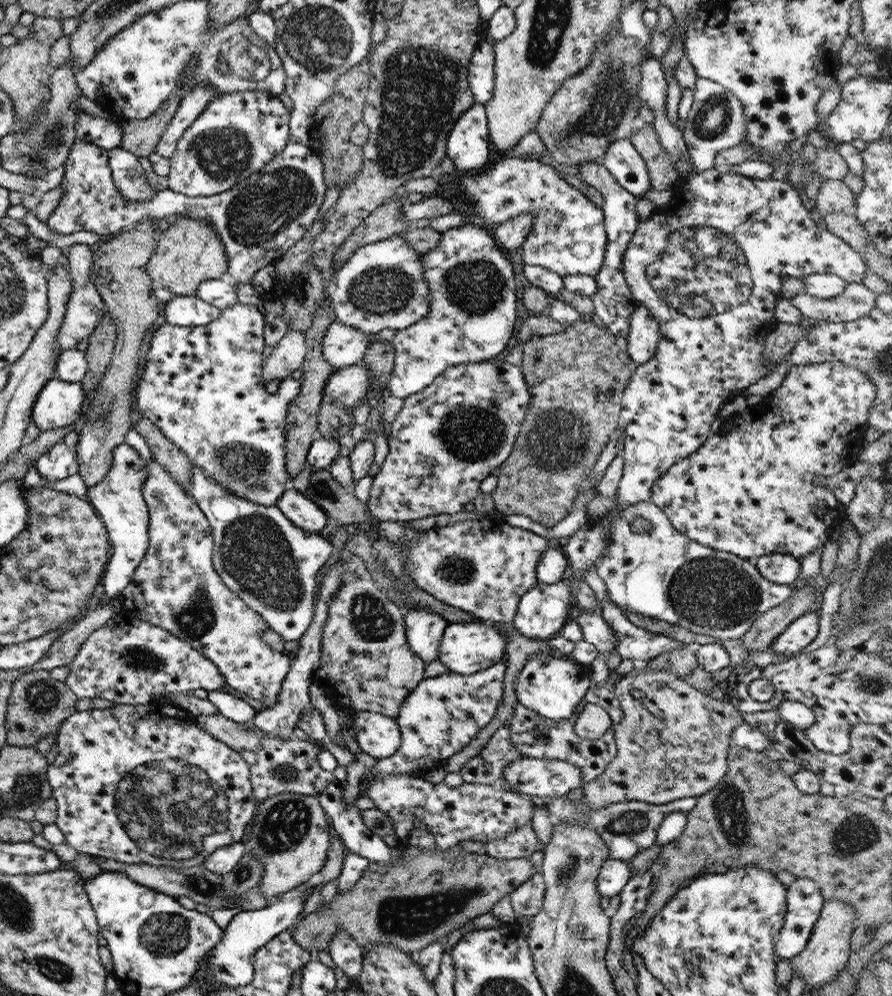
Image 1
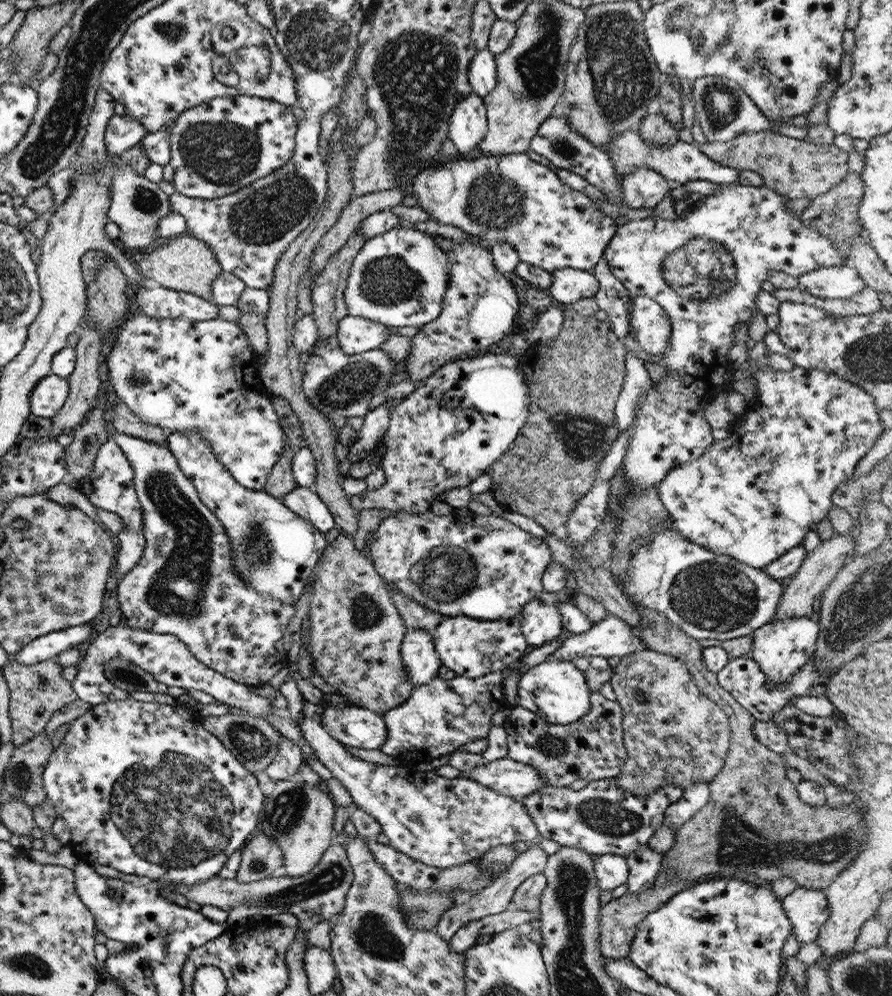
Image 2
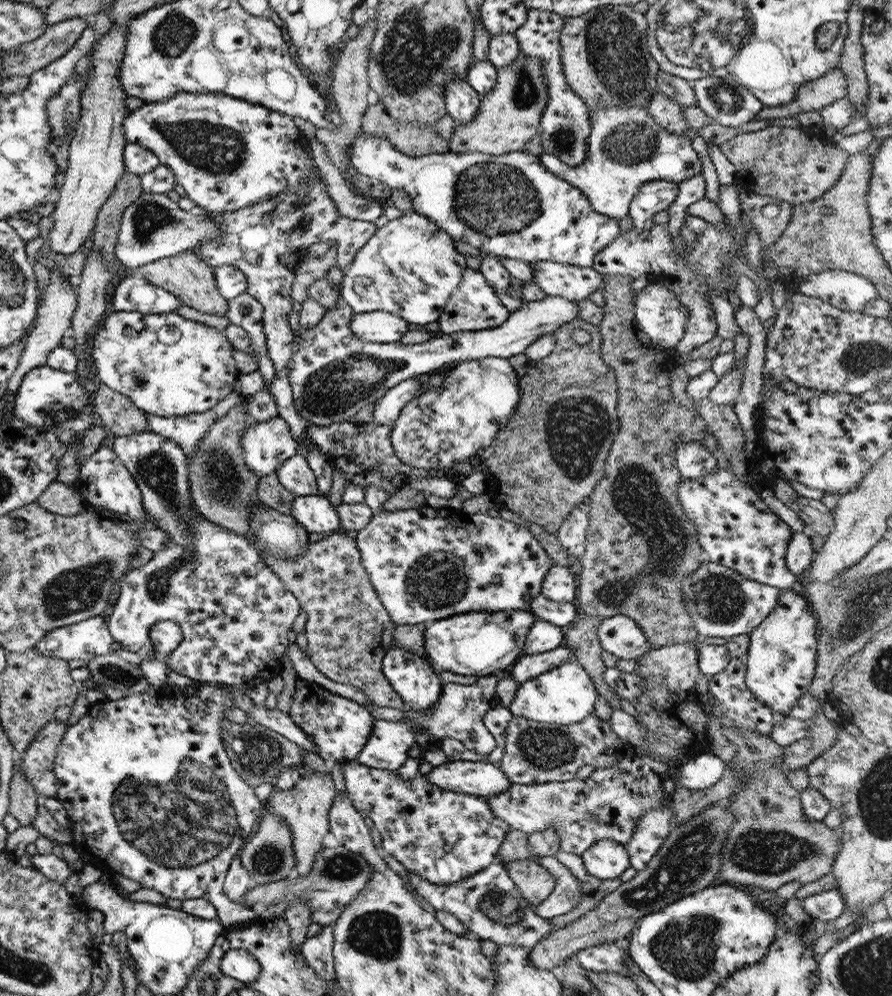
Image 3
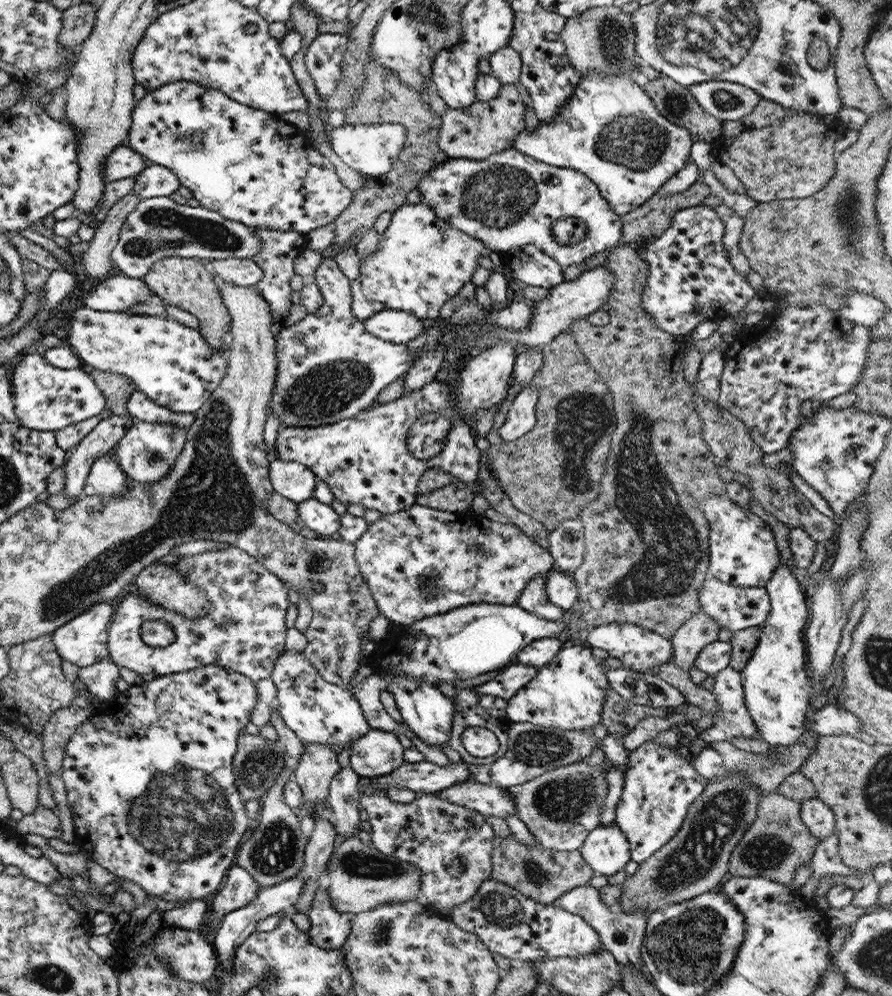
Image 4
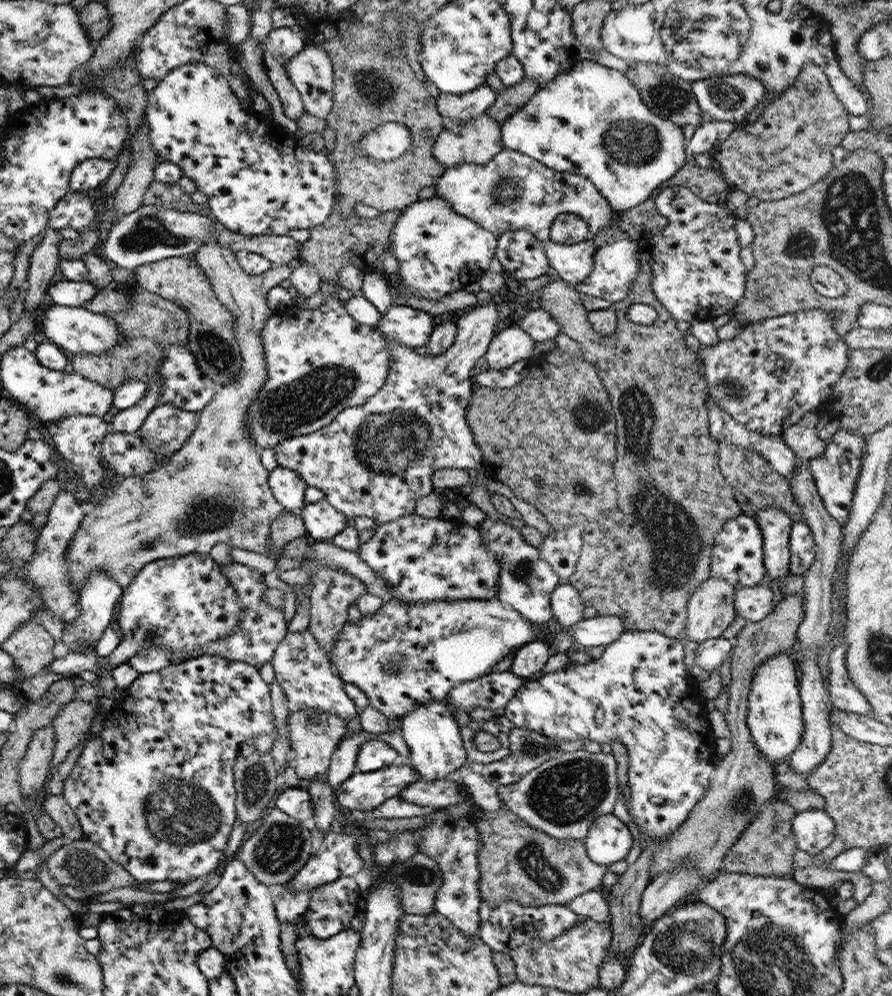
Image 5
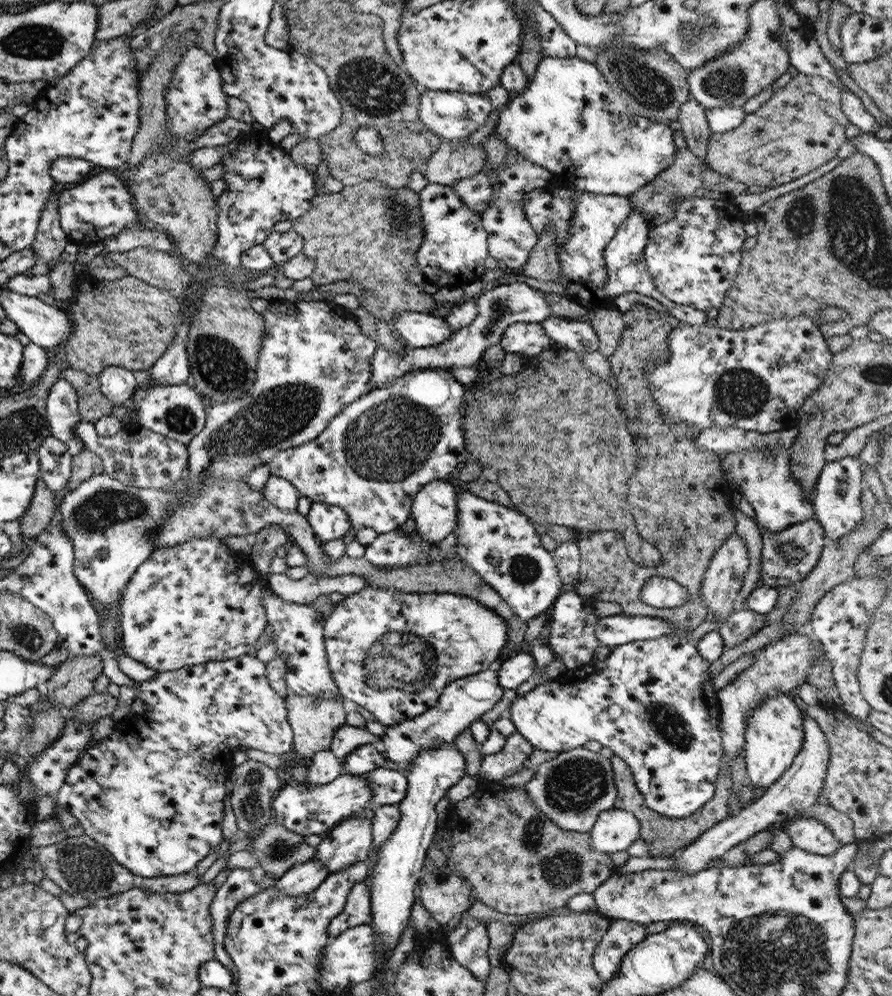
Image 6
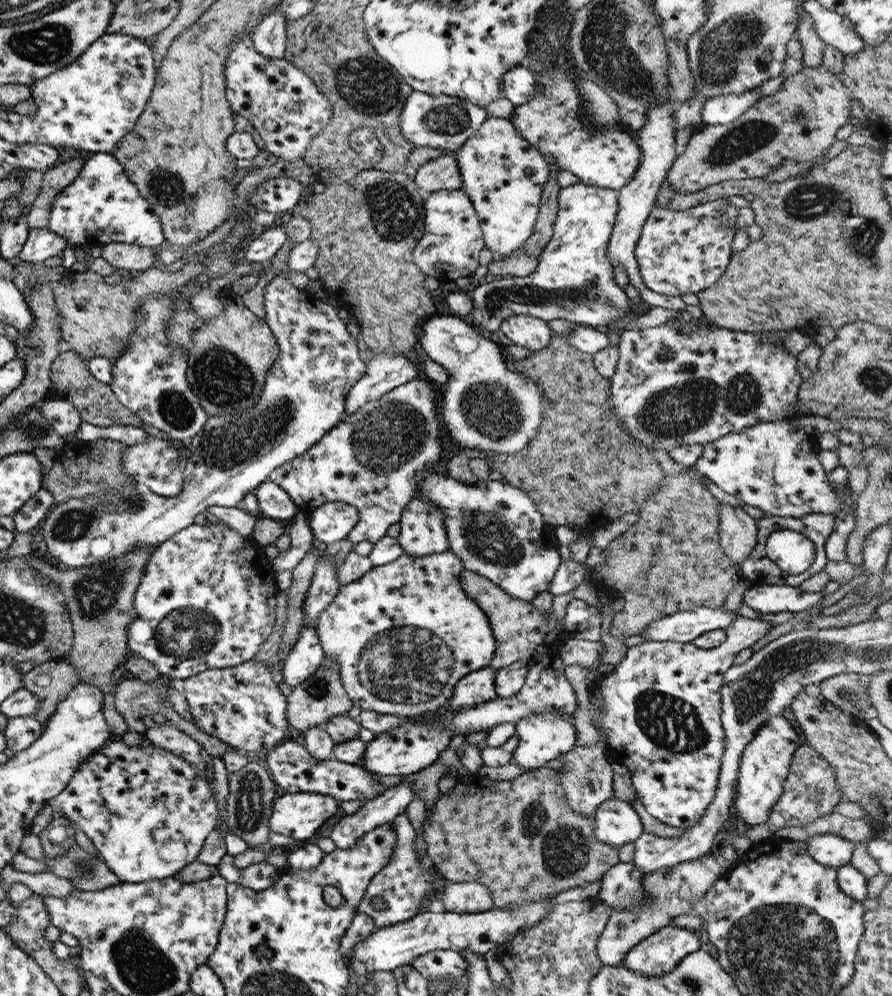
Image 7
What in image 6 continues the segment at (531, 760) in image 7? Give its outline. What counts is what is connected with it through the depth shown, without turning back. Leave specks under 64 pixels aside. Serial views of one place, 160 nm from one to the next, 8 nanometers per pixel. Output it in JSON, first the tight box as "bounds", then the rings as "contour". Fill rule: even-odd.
{"bounds":[506,608,767,819],"contour":[[[737,608],[721,624],[723,645],[726,649],[736,647],[756,634],[767,620],[767,616],[757,614],[747,608]],[[675,635],[669,637],[659,637],[643,641],[634,641],[621,644],[611,648],[608,656],[601,661],[591,658],[579,668],[566,669],[559,676],[553,677],[532,688],[521,697],[516,696],[506,715],[513,723],[517,731],[535,750],[545,750],[545,752],[563,752],[575,747],[581,747],[587,740],[595,740],[601,746],[609,748],[613,754],[619,757],[629,767],[634,786],[644,798],[645,806],[649,810],[654,810],[662,817],[670,819],[681,819],[693,817],[697,814],[705,802],[709,802],[714,794],[715,779],[721,766],[722,742],[720,730],[718,729],[718,702],[716,692],[713,690],[713,675],[709,674],[710,662],[707,662],[695,649],[694,643],[684,638],[677,638]]]}

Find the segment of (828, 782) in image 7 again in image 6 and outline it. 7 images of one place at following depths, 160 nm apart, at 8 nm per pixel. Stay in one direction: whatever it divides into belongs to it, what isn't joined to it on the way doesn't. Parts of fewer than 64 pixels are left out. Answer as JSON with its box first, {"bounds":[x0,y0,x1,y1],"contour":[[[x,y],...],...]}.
{"bounds":[673,713,828,874],"contour":[[[803,713],[802,731],[804,737],[799,752],[783,774],[767,789],[757,795],[749,805],[743,806],[737,815],[729,815],[702,832],[693,842],[685,846],[682,853],[673,857],[680,873],[695,874],[705,868],[712,858],[723,856],[732,846],[770,825],[784,826],[805,810],[817,803],[817,796],[823,794],[826,765],[828,764],[828,744],[824,733],[808,714]]]}

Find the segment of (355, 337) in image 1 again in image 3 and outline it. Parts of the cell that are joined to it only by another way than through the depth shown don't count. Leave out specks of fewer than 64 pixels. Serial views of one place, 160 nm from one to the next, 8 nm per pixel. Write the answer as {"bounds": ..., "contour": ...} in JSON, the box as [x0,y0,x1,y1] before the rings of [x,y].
{"bounds":[349,311,410,343],"contour":[[[373,311],[349,316],[350,331],[365,342],[397,343],[410,329],[408,322],[397,315]]]}

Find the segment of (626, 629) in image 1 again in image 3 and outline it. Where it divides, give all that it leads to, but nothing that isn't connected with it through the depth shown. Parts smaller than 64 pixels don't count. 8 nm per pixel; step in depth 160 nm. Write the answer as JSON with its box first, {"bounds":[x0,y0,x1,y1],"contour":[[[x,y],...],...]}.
{"bounds":[508,646,576,685],"contour":[[[559,646],[551,651],[547,651],[547,653],[535,655],[521,654],[512,664],[508,677],[520,685],[522,682],[527,682],[530,678],[539,676],[542,672],[551,670],[562,662],[576,661],[576,656],[574,655],[573,649],[567,646],[565,648]]]}

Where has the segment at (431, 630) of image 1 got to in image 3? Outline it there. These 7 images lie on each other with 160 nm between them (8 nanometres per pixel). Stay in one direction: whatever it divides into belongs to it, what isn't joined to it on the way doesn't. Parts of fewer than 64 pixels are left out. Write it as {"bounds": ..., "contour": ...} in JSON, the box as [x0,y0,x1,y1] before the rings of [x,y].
{"bounds":[380,649,443,712],"contour":[[[389,649],[380,667],[405,709],[424,712],[438,701],[443,681],[420,656],[405,649]]]}

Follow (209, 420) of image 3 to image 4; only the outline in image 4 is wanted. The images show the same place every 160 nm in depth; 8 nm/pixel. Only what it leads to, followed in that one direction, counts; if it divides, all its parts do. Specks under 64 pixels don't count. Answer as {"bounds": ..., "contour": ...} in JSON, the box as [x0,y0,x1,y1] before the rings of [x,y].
{"bounds":[126,391,194,428],"contour":[[[133,391],[127,398],[126,411],[137,421],[173,423],[187,428],[194,419],[194,413],[174,413],[155,402],[150,401],[145,394]]]}

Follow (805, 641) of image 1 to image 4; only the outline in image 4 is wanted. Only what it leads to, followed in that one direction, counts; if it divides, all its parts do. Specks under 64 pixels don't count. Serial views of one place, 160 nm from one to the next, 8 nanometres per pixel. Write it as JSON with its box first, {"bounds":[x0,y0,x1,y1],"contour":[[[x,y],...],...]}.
{"bounds":[740,562,812,746],"contour":[[[779,562],[771,578],[767,580],[764,589],[768,594],[770,609],[767,618],[760,625],[757,632],[757,645],[740,672],[744,707],[755,725],[758,738],[770,746],[789,746],[799,741],[804,731],[804,720],[812,690],[808,672],[806,671],[804,628],[808,621],[808,595],[805,587],[800,583],[791,570]]]}

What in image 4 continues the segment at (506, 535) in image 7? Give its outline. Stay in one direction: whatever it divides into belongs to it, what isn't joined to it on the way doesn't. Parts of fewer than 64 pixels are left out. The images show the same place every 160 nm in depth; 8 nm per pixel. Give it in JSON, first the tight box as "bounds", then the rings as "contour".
{"bounds":[516,574,563,621],"contour":[[[546,574],[531,578],[529,582],[525,583],[516,604],[539,618],[550,621],[560,620],[563,616],[563,610],[548,601],[544,578],[546,578]]]}

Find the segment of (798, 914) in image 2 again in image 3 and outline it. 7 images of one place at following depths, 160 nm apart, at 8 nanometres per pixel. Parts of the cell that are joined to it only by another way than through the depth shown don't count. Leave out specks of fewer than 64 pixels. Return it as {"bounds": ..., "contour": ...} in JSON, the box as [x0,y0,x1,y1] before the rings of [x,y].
{"bounds":[802,888,844,922],"contour":[[[831,888],[803,898],[802,907],[810,918],[829,922],[844,911],[844,898],[839,889]]]}

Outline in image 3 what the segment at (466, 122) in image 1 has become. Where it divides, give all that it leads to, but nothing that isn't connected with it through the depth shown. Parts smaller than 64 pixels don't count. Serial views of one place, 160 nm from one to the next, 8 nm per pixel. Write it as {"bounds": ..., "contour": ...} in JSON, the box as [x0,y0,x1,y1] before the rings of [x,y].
{"bounds":[443,78,481,125],"contour":[[[447,78],[443,89],[445,89],[445,112],[457,125],[469,122],[476,113],[481,96],[459,78]]]}

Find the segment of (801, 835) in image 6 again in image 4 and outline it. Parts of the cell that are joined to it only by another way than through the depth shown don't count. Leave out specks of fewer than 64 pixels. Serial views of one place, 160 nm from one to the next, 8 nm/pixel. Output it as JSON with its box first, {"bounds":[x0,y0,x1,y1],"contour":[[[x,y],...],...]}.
{"bounds":[798,798,834,841],"contour":[[[818,798],[806,800],[798,810],[801,822],[807,830],[819,841],[834,832],[834,816],[828,806],[825,806]]]}

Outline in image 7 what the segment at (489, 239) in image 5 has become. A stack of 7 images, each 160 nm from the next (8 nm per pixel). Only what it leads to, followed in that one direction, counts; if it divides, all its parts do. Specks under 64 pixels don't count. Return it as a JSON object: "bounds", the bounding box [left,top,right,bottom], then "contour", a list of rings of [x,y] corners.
{"bounds":[412,188,484,282],"contour":[[[459,188],[455,190],[438,190],[424,194],[424,232],[412,250],[412,261],[423,274],[436,276],[439,282],[454,281],[461,276],[470,277],[477,268],[477,256],[483,248],[484,240],[476,212],[469,197]]]}

